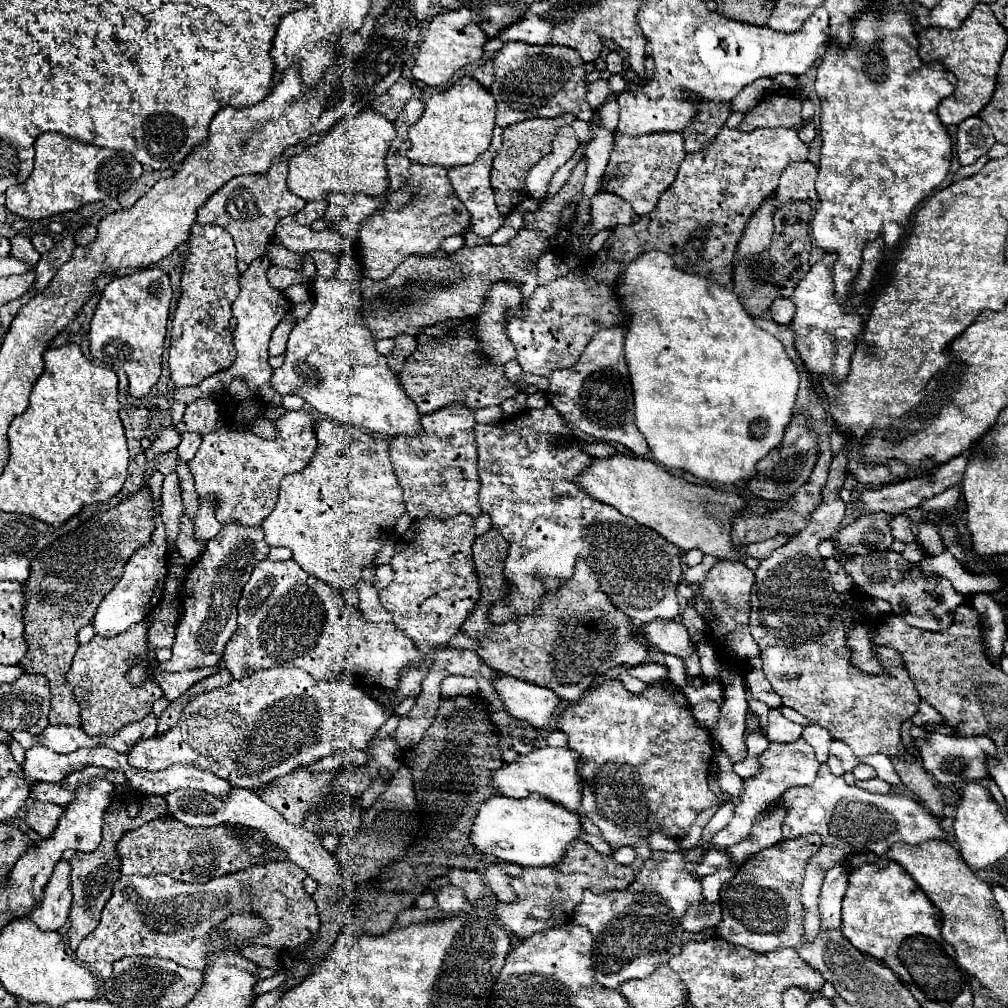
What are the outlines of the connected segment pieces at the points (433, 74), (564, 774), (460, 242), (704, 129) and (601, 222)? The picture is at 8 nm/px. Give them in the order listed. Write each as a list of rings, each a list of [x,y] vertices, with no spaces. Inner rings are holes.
[[[467,8],[443,10],[438,16],[434,16],[420,46],[416,64],[412,68],[412,76],[416,80],[426,82],[428,86],[442,86],[452,78],[456,70],[482,58],[482,46],[486,44],[488,36],[480,30],[478,26],[480,20],[482,20],[480,12]]]
[[[536,748],[526,756],[518,756],[514,764],[504,764],[494,772],[494,786],[500,790],[502,796],[510,798],[526,798],[530,794],[540,794],[548,800],[554,800],[568,810],[580,810],[580,792],[582,780],[578,774],[578,760],[570,748]]]
[[[452,236],[452,238],[446,238],[444,242],[442,242],[442,252],[446,252],[446,254],[454,254],[454,252],[458,252],[460,248],[464,246],[464,238],[462,236]]]
[[[708,100],[698,106],[700,106],[698,120],[694,120],[694,124],[688,126],[688,130],[684,130],[684,144],[688,150],[708,148],[708,144],[712,144],[712,138],[718,136],[720,128],[730,116],[730,104],[726,102]]]
[[[598,192],[592,198],[592,234],[600,232],[602,228],[618,226],[618,224],[632,224],[638,220],[638,214],[632,212],[632,206],[610,192]]]

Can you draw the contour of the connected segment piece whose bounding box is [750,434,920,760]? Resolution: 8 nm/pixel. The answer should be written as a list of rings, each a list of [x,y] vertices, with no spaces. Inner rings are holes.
[[[870,436],[862,438],[852,438],[850,442],[844,444],[844,448],[832,458],[830,464],[830,476],[826,482],[826,488],[822,492],[822,504],[812,512],[810,522],[806,528],[796,534],[788,544],[780,546],[778,550],[772,552],[770,558],[762,560],[750,592],[750,604],[752,604],[752,614],[750,614],[750,632],[754,640],[760,644],[760,658],[762,658],[762,670],[772,684],[772,688],[778,692],[782,698],[782,706],[794,708],[800,712],[804,718],[808,718],[812,724],[822,726],[824,730],[830,732],[834,740],[842,740],[852,748],[852,752],[858,758],[874,756],[874,754],[884,754],[888,758],[898,758],[898,760],[916,760],[912,754],[902,744],[900,738],[900,728],[906,720],[910,720],[916,714],[920,696],[910,680],[904,660],[900,652],[888,648],[888,646],[876,646],[876,658],[880,660],[880,674],[866,674],[860,668],[852,664],[850,652],[848,652],[848,640],[846,640],[846,630],[848,626],[842,620],[842,610],[844,610],[844,600],[842,596],[834,590],[830,572],[824,566],[824,558],[818,552],[820,542],[834,538],[836,530],[840,528],[840,522],[844,518],[846,504],[840,500],[838,492],[846,480],[848,472],[848,452],[862,450],[868,444]]]

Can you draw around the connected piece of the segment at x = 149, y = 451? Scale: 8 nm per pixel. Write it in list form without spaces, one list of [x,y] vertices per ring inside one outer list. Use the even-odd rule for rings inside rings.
[[[170,426],[170,428],[164,428],[164,430],[158,434],[158,438],[156,438],[156,440],[152,440],[150,448],[146,448],[146,450],[144,450],[146,460],[148,460],[148,462],[152,462],[158,454],[164,454],[164,452],[168,452],[168,450],[176,448],[178,444],[180,444],[180,434],[178,434],[172,426]]]

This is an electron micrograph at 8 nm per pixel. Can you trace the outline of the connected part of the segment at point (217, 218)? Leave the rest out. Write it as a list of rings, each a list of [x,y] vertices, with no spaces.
[[[274,158],[270,170],[264,174],[234,176],[218,192],[214,192],[212,198],[208,198],[208,202],[200,208],[196,222],[200,226],[216,224],[216,226],[222,226],[224,230],[228,230],[236,244],[236,258],[246,264],[250,264],[256,258],[266,256],[266,248],[274,238],[276,224],[282,218],[292,216],[298,210],[302,210],[306,204],[306,200],[300,200],[300,196],[296,196],[288,190],[286,176],[288,176],[286,158]]]

